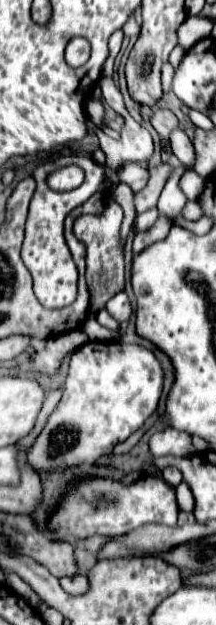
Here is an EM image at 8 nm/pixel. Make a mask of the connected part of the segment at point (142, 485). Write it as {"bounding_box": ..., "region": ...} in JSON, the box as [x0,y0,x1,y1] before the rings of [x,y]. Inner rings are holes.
{"bounding_box":[49,475,177,537],"region":[[[145,475],[129,487],[123,487],[117,481],[79,483],[75,491],[67,493],[63,503],[59,505],[59,511],[51,517],[49,527],[57,537],[85,537],[93,533],[123,535],[147,523],[177,525],[177,513],[175,489],[167,487],[167,483],[159,477]]]}

